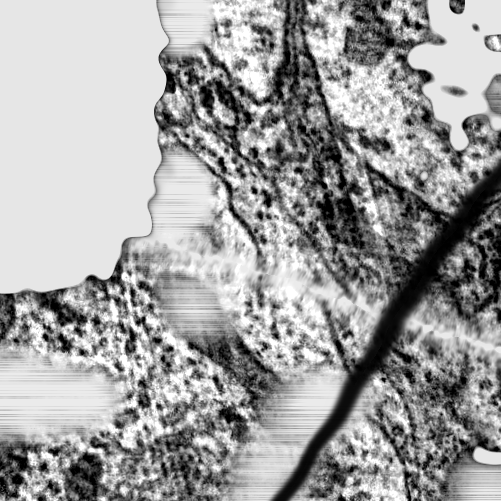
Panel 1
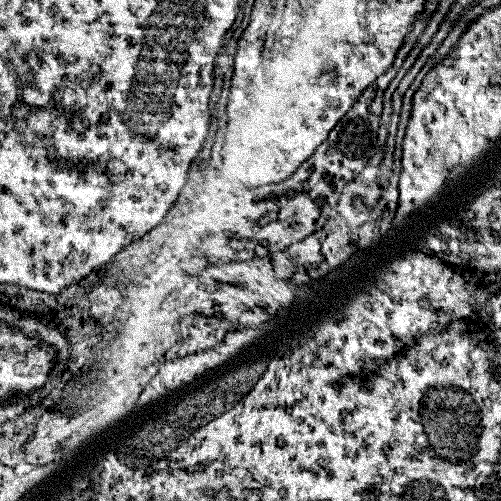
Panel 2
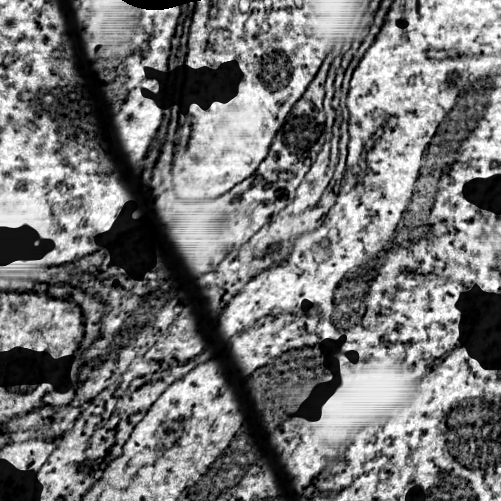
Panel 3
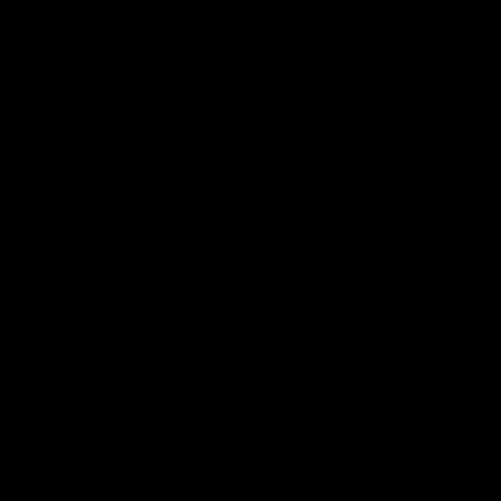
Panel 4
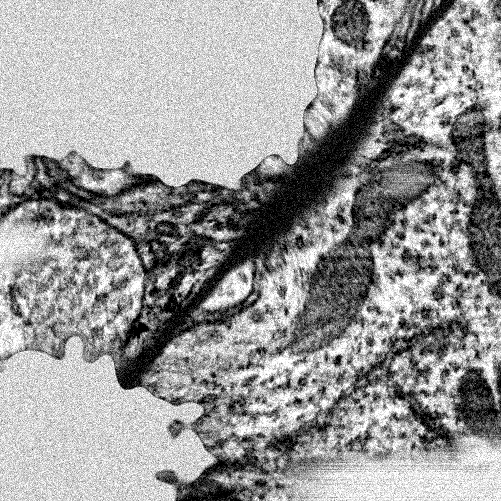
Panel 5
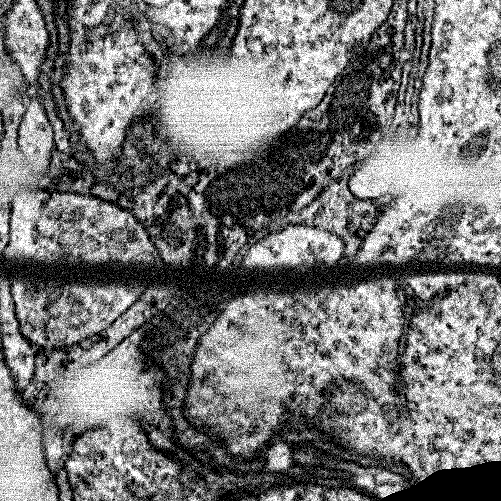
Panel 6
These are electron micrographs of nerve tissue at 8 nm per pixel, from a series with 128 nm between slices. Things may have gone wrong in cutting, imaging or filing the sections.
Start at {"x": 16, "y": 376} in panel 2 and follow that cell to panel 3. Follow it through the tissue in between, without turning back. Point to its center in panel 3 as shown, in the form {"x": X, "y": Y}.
{"x": 5, "y": 328}

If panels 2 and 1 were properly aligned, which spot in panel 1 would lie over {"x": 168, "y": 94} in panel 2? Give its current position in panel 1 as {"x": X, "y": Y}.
{"x": 347, "y": 1}

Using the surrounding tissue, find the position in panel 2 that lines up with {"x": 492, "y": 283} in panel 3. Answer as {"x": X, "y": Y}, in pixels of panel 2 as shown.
{"x": 474, "y": 268}

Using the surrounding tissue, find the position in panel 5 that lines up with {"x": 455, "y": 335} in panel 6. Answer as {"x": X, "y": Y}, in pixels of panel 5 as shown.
{"x": 396, "y": 380}

